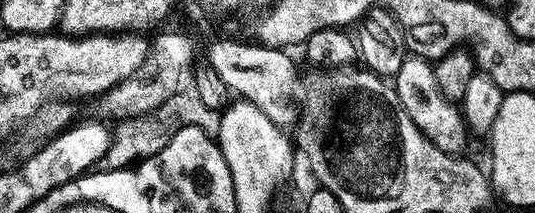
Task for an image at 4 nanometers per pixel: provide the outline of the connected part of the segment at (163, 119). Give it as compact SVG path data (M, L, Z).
M193 91L178 92L162 107L158 107L147 117L131 117L128 121L121 121L111 130L108 150L100 161L99 168L107 171L109 169L127 169L137 163L146 160L147 157L158 155L162 147L174 139L174 135L182 127L196 125L203 133L212 135L220 128L220 113L217 110L206 107L201 100L196 101L198 94Z

